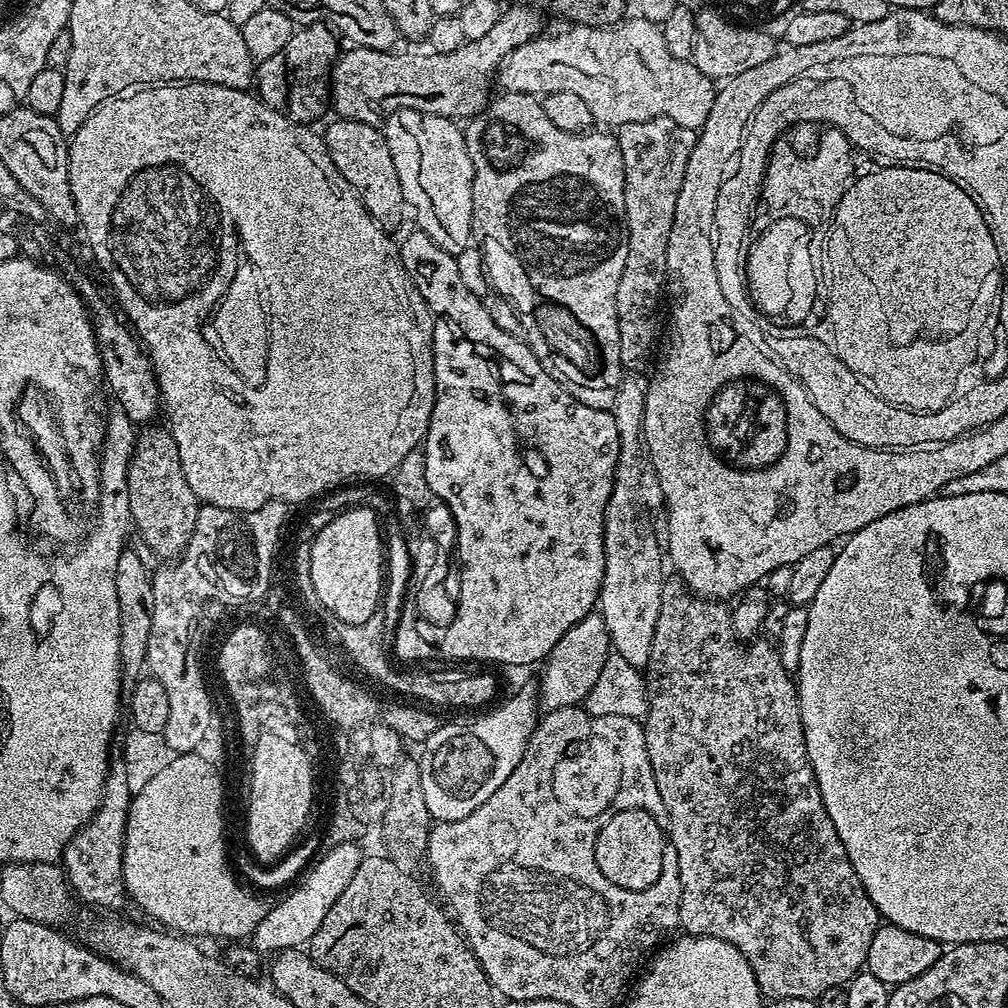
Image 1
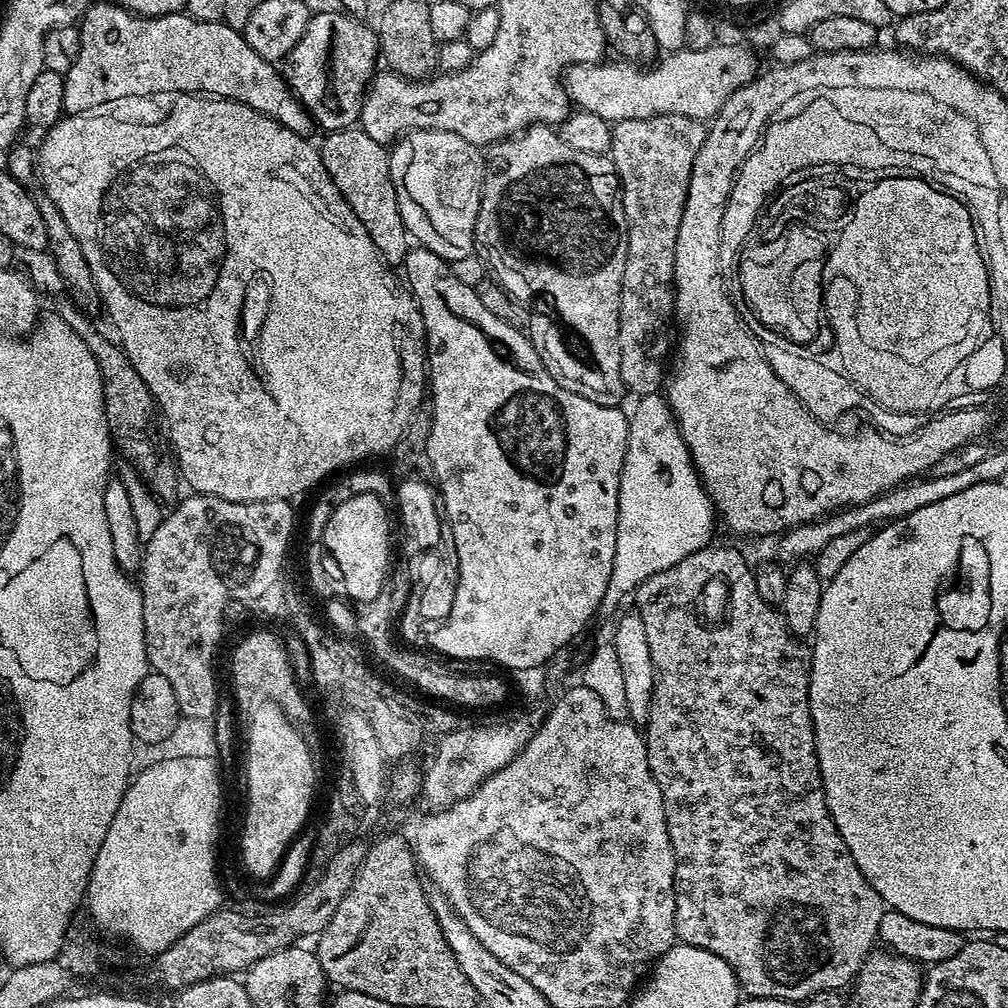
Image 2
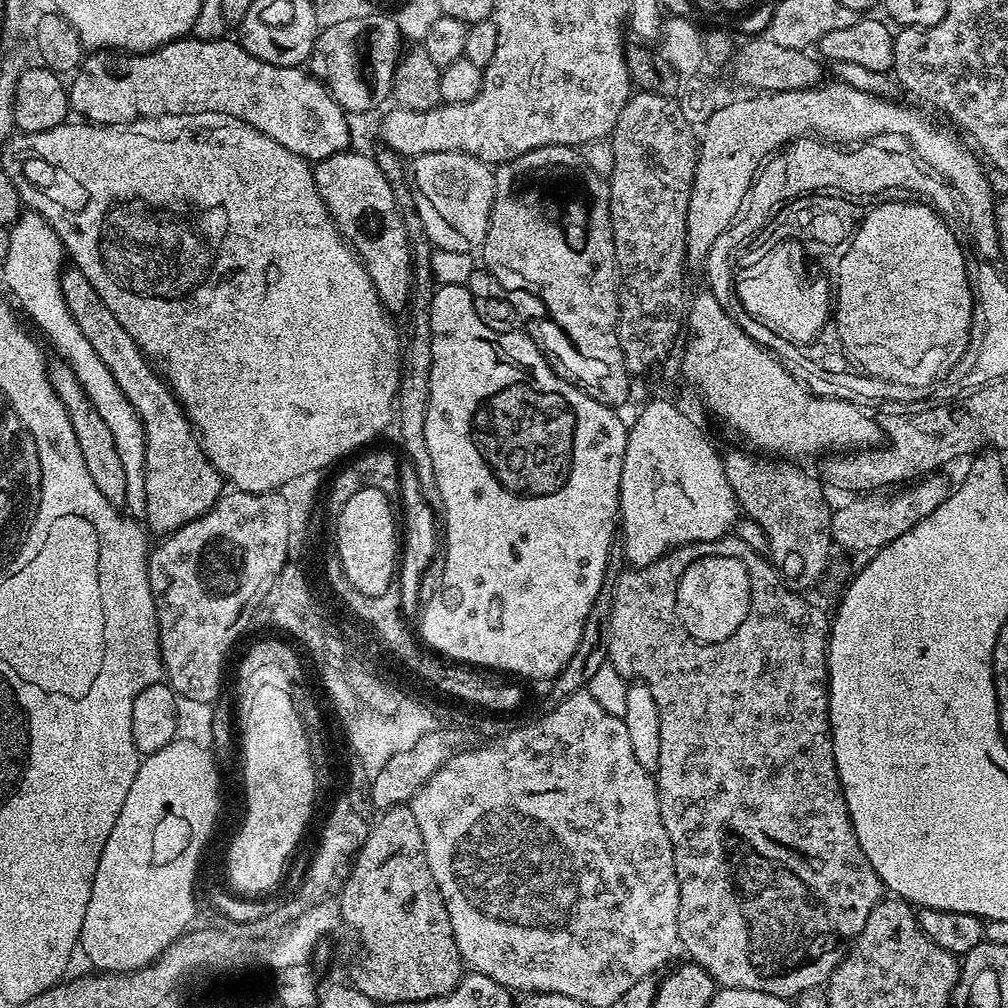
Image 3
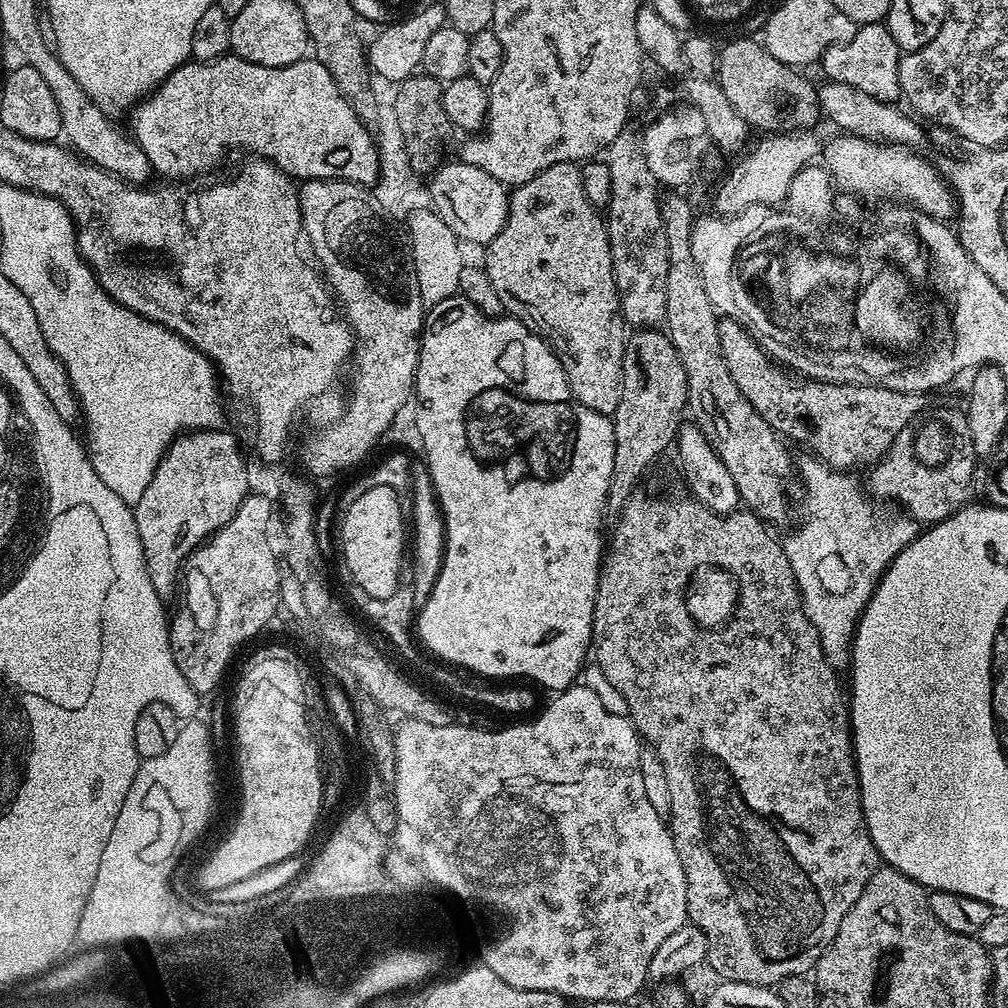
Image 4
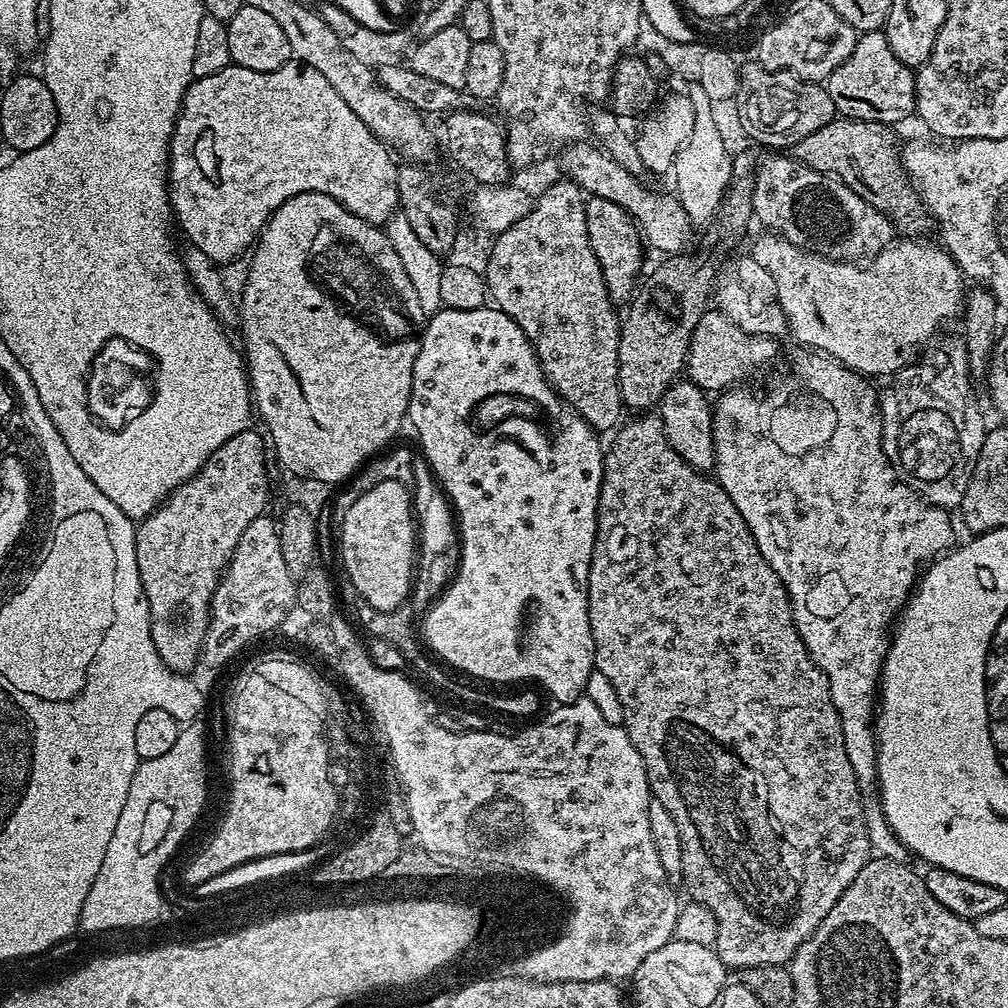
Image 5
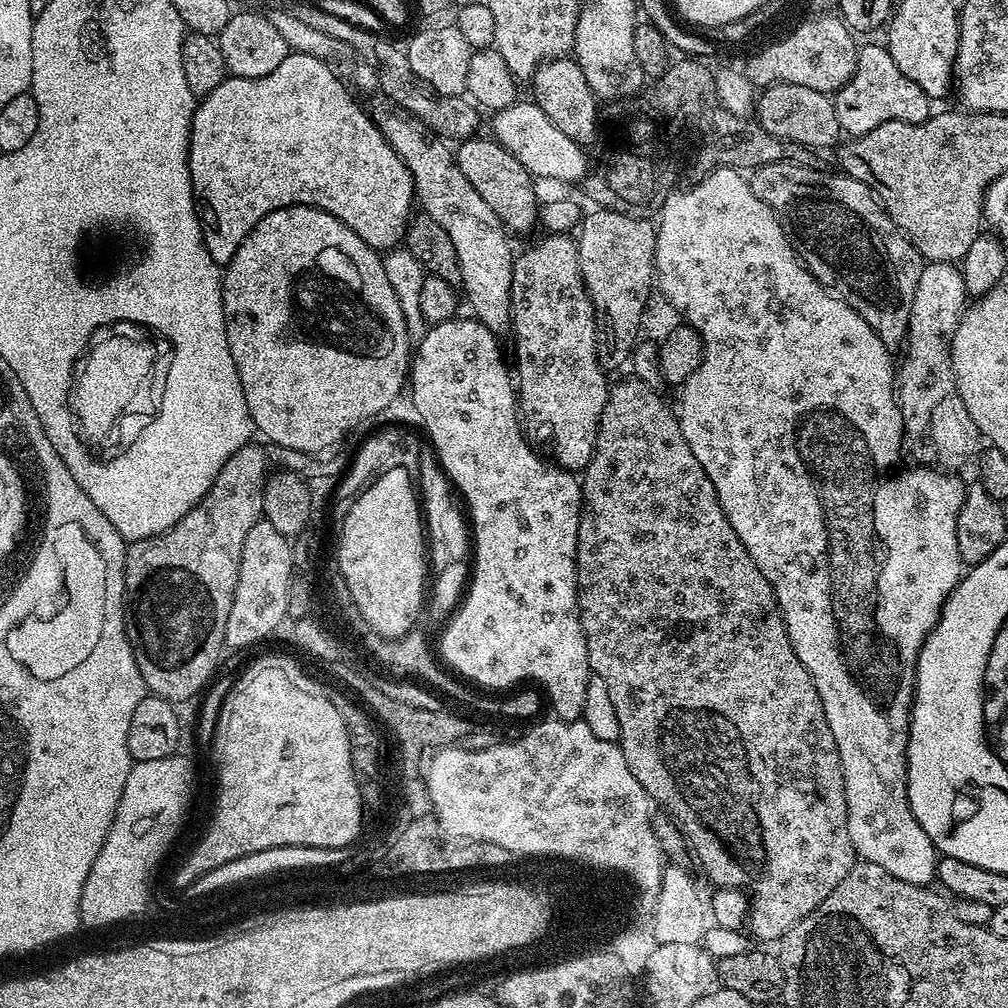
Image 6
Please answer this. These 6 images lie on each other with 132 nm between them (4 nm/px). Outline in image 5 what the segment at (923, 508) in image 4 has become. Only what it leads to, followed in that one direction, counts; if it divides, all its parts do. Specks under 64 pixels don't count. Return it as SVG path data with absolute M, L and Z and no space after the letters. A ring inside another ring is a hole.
M956 335L942 341L925 360L918 360L895 373L890 380L892 385L879 393L878 415L884 435L884 453L892 467L902 474L904 483L928 503L945 510L956 510L966 494L966 486L970 486L986 435L984 416L972 397L974 380L968 370L968 351L963 339Z

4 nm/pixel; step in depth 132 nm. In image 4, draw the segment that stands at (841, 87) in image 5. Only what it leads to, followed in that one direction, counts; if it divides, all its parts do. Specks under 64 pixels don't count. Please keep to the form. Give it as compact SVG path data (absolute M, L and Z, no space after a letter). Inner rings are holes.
M887 23L862 24L857 27L850 42L835 44L824 51L822 65L828 80L854 86L854 90L862 90L862 94L870 94L870 98L896 102L902 96L898 78L901 55L898 42L894 42Z

